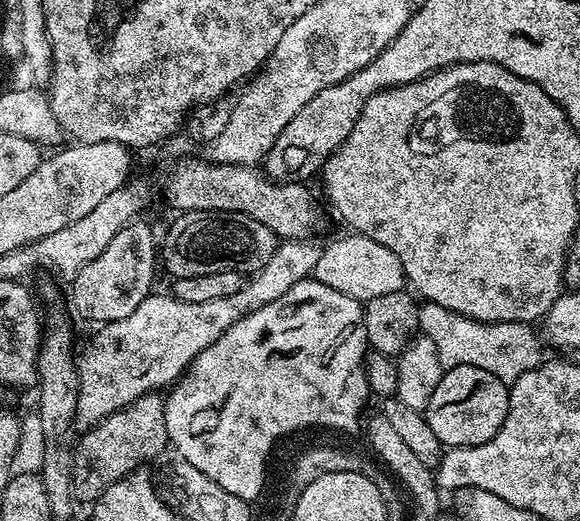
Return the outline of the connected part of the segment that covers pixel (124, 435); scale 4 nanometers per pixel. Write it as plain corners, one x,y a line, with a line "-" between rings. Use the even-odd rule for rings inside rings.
148,392
130,402
130,406
107,416
102,423
87,429
81,435
84,437
75,441
72,478
79,495
81,492
88,502
94,502
114,482
137,471
143,460
152,460
164,447
169,447
164,402
165,397
160,392

